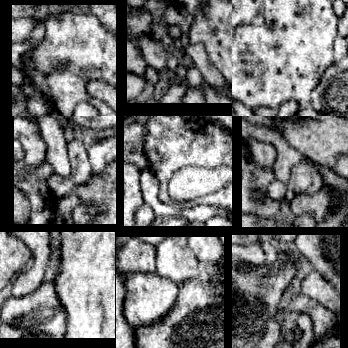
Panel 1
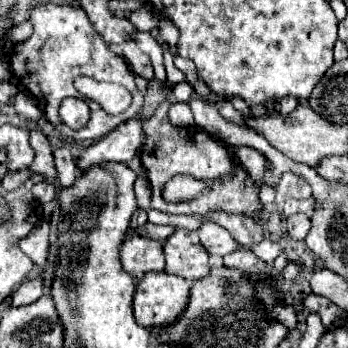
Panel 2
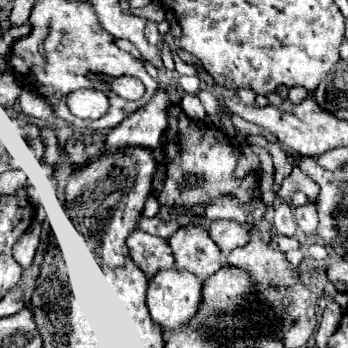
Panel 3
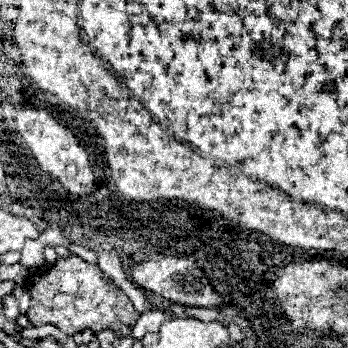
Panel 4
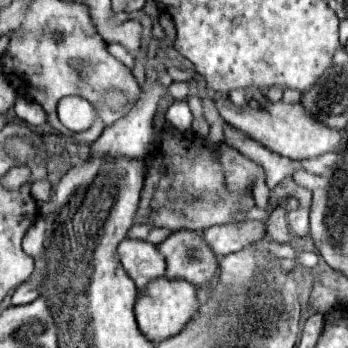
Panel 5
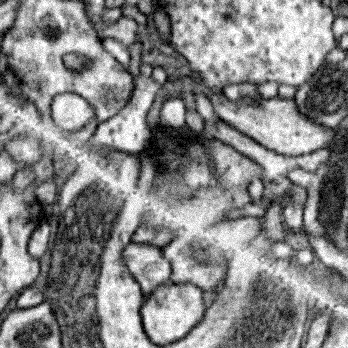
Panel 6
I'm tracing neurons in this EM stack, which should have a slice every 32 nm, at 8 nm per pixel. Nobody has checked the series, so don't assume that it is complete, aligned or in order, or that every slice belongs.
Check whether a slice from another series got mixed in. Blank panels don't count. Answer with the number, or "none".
4

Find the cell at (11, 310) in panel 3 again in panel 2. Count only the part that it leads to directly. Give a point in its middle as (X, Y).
(27, 294)

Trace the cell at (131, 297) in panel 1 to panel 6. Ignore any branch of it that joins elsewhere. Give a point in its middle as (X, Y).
(172, 313)

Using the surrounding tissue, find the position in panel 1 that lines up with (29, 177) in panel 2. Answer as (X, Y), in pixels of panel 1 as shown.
(43, 169)

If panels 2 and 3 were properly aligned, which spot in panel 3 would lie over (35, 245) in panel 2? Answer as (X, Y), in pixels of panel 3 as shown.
(26, 251)

